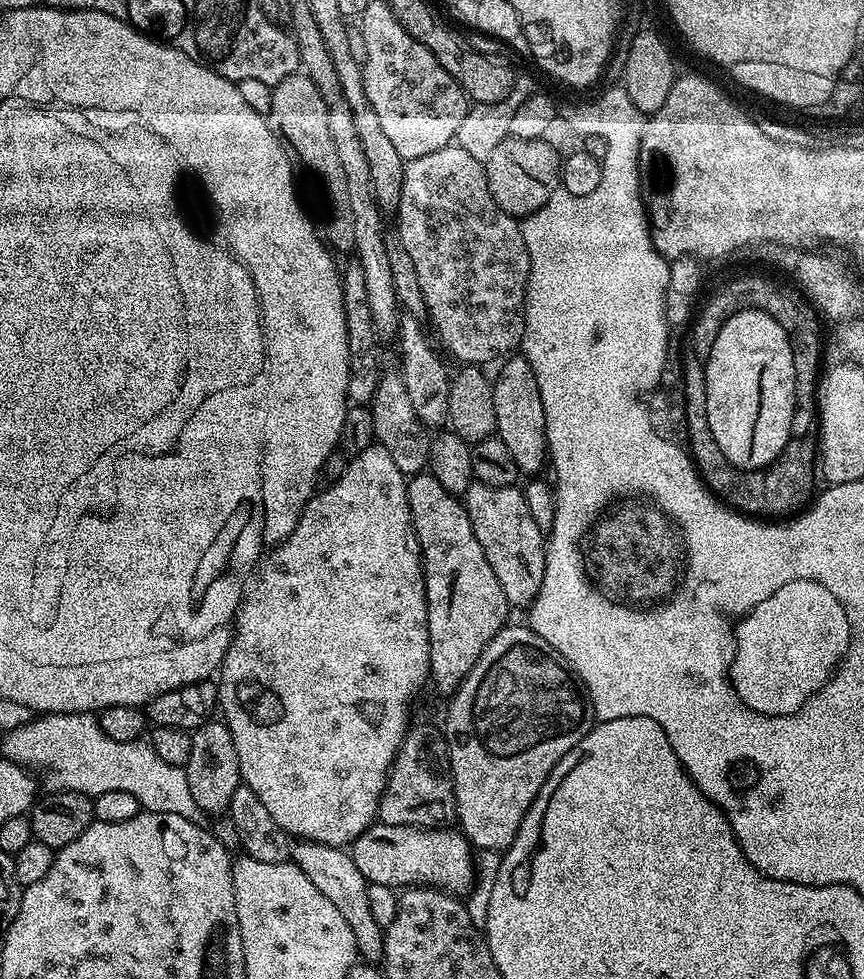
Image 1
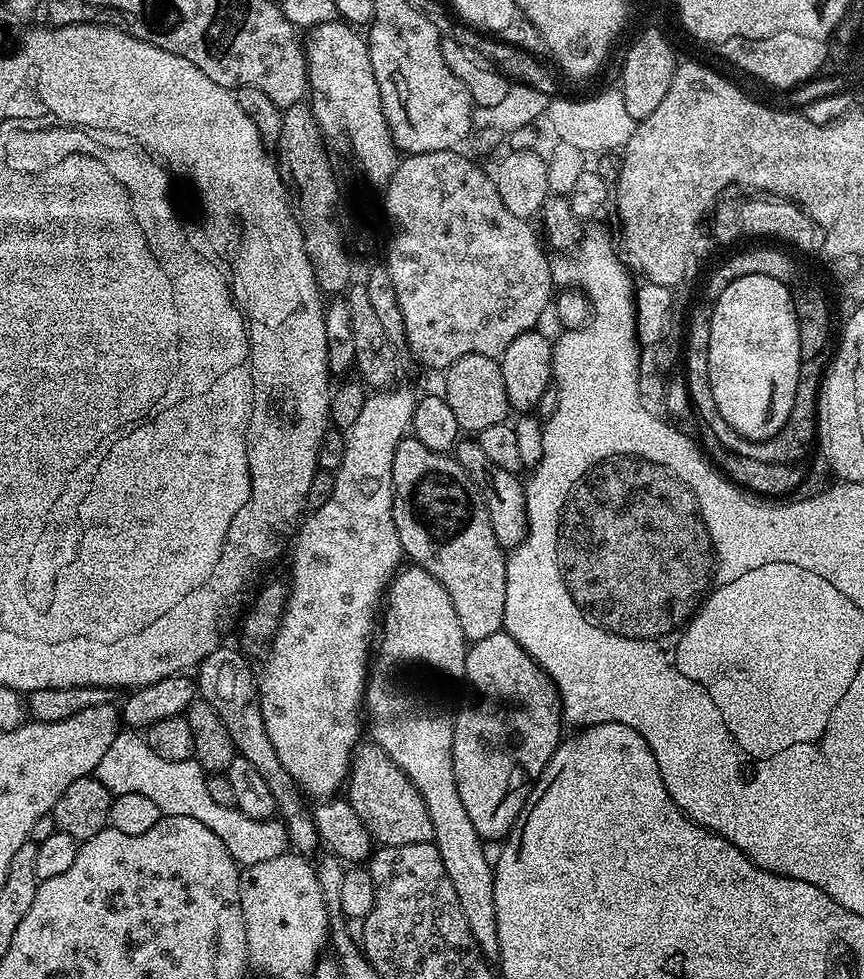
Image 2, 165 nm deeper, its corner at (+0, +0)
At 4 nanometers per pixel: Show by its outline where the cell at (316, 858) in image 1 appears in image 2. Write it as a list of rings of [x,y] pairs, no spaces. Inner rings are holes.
[[[221,646],[213,650],[196,668],[197,691],[201,699],[209,704],[215,713],[222,718],[231,741],[234,742],[237,753],[254,765],[256,771],[266,781],[279,814],[281,823],[287,830],[288,843],[291,849],[303,856],[310,856],[316,848],[319,849],[319,836],[311,811],[305,806],[299,785],[292,776],[286,773],[286,768],[278,759],[270,742],[266,726],[262,720],[258,682],[247,660],[236,650]]]

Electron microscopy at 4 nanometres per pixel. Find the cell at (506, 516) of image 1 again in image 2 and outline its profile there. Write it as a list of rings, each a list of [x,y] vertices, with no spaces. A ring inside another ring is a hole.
[[[460,438],[455,446],[454,455],[456,461],[462,465],[468,472],[468,477],[472,479],[472,483],[480,490],[481,496],[484,498],[486,510],[490,510],[490,518],[494,526],[494,538],[498,538],[501,548],[511,550],[518,547],[521,542],[528,536],[528,507],[526,506],[526,494],[524,493],[525,485],[521,477],[515,472],[504,470],[486,456],[485,451],[479,446],[476,438]]]

